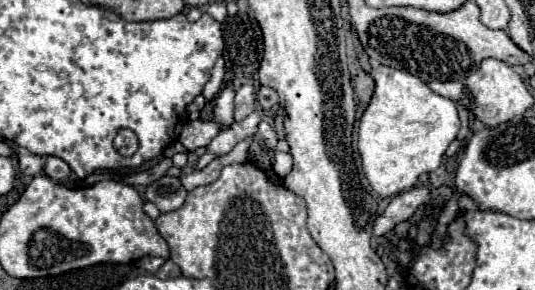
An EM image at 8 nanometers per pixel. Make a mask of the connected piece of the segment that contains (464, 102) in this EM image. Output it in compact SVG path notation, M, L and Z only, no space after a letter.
M457 80L431 82L429 88L431 88L433 92L437 92L437 94L441 94L441 96L445 96L445 98L449 98L449 100L461 104L465 110L469 110L469 106L471 106L471 100L469 100L469 98L465 96L465 92L463 92L463 84L457 82Z

